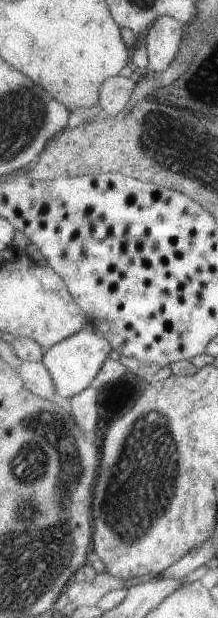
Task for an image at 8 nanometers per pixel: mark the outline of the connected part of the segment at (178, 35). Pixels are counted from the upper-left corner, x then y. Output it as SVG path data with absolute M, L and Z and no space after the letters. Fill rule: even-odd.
M170 16L159 18L147 32L150 73L166 71L179 54L179 44L184 38L185 24Z

